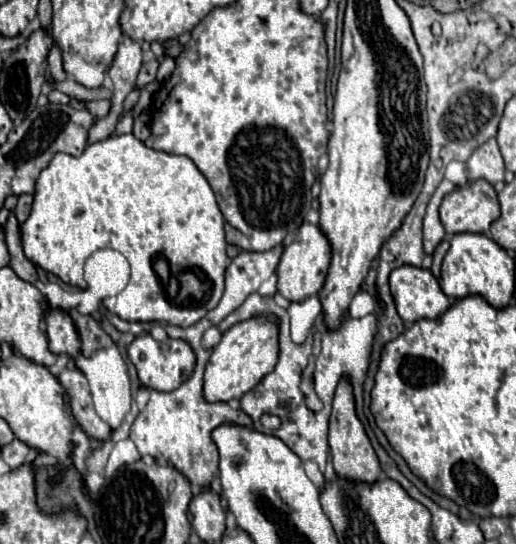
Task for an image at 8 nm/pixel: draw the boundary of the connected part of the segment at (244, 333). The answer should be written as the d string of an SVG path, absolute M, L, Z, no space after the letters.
M257 316L229 328L213 348L205 368L203 396L207 402L229 402L253 390L277 364L277 326L267 316Z

